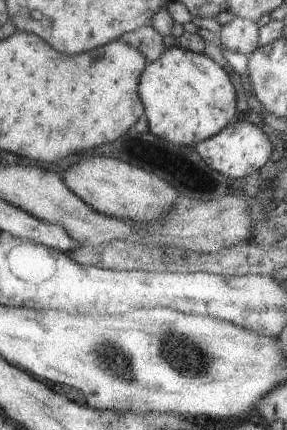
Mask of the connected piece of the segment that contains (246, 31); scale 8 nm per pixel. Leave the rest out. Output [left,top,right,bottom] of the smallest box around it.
[218,17,260,56]

